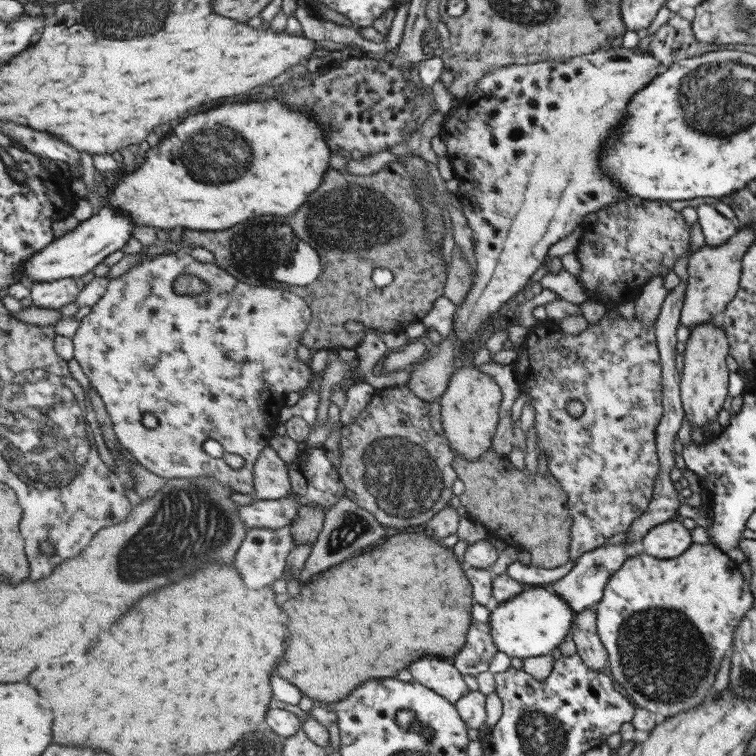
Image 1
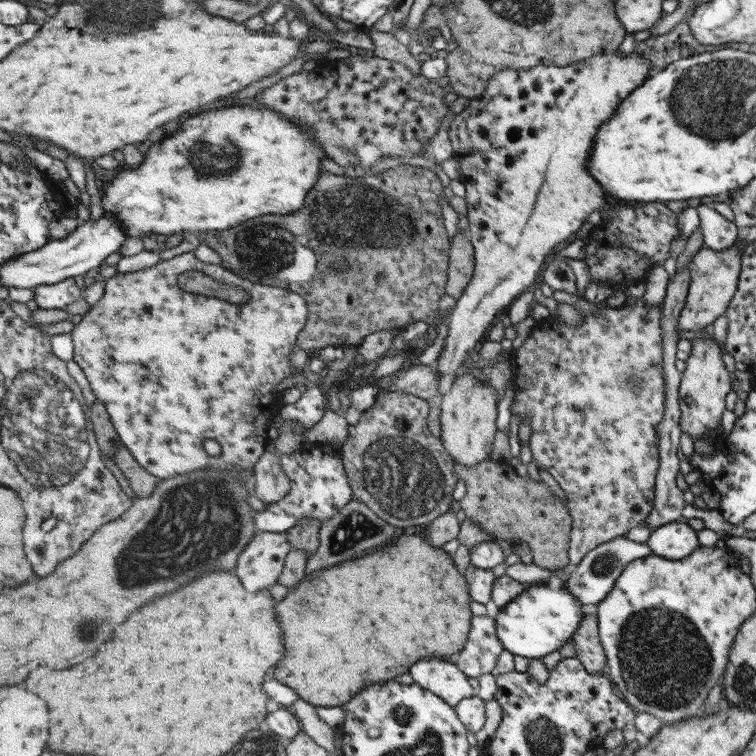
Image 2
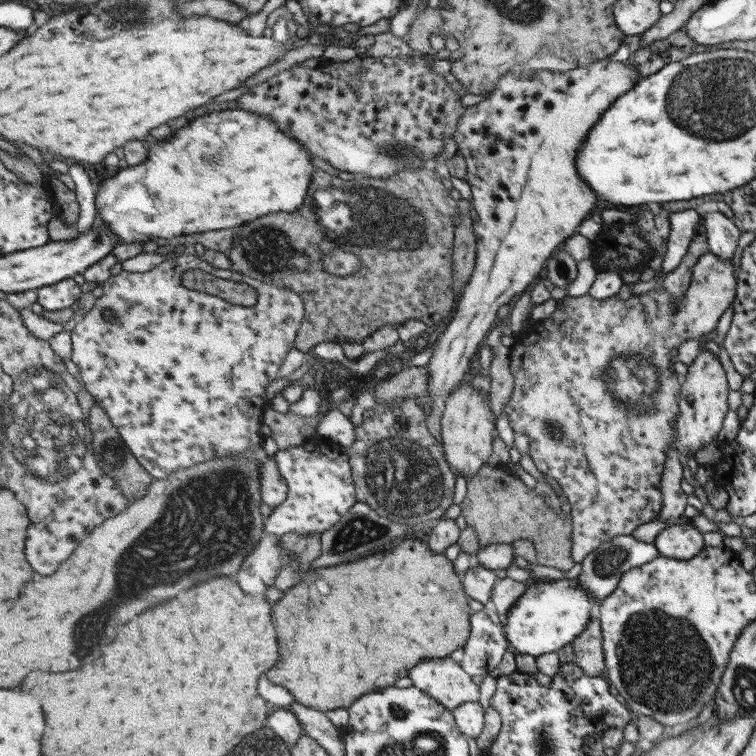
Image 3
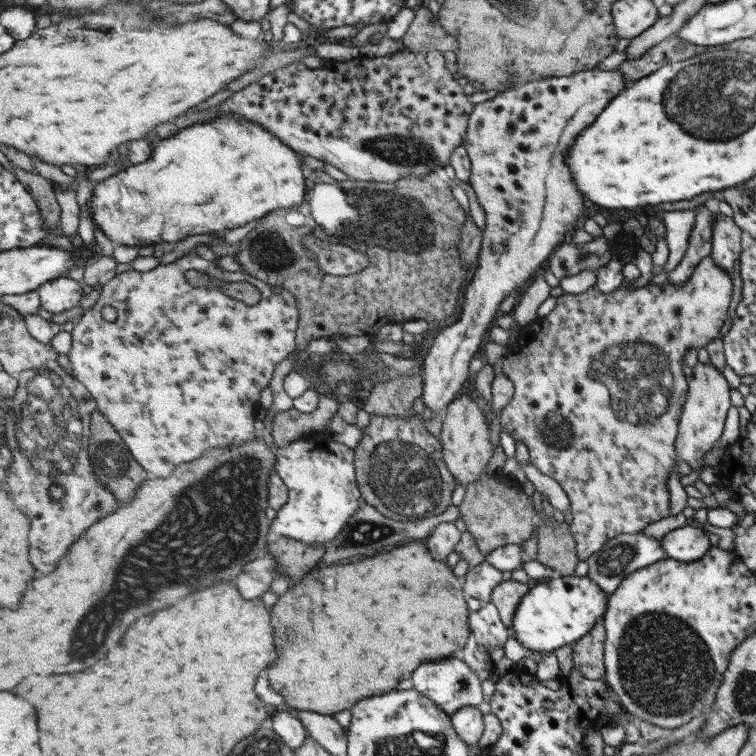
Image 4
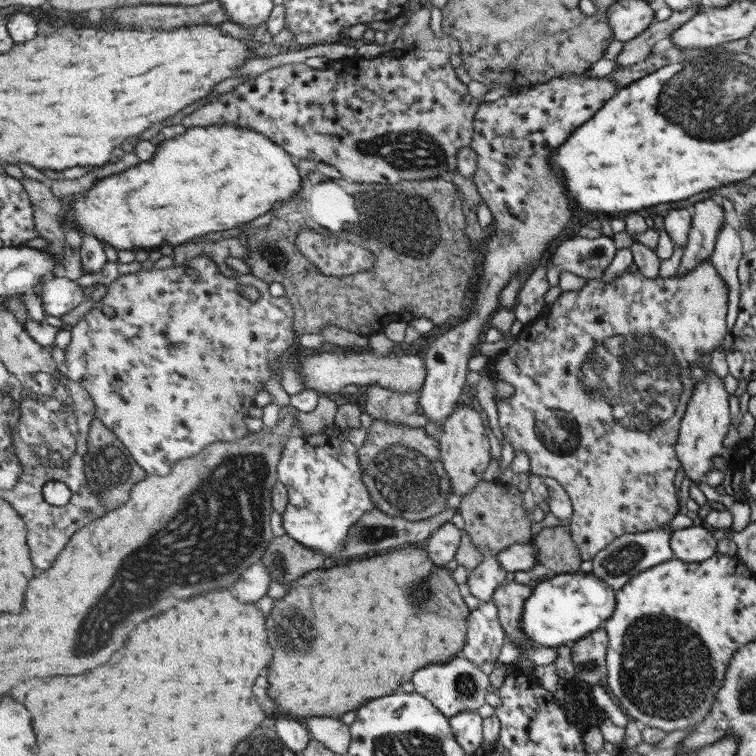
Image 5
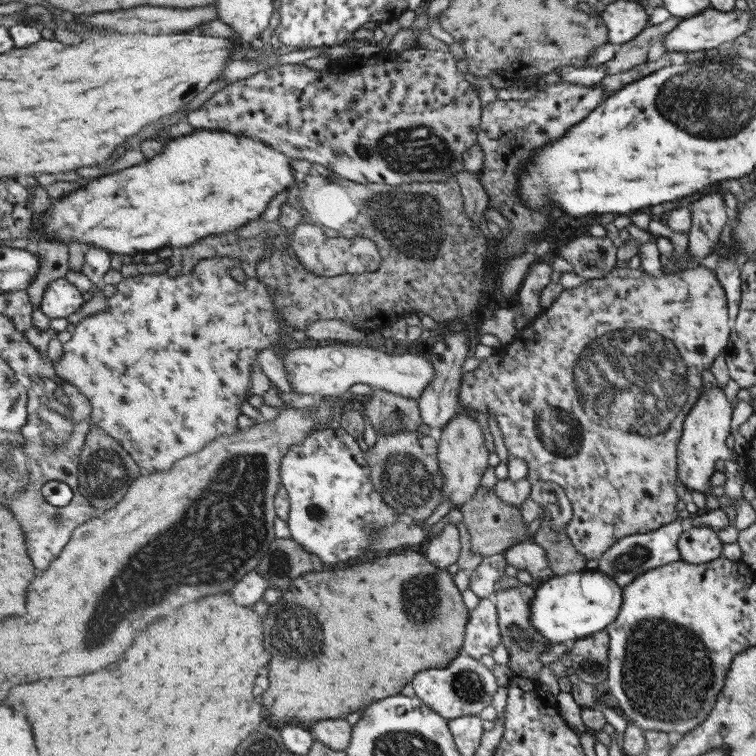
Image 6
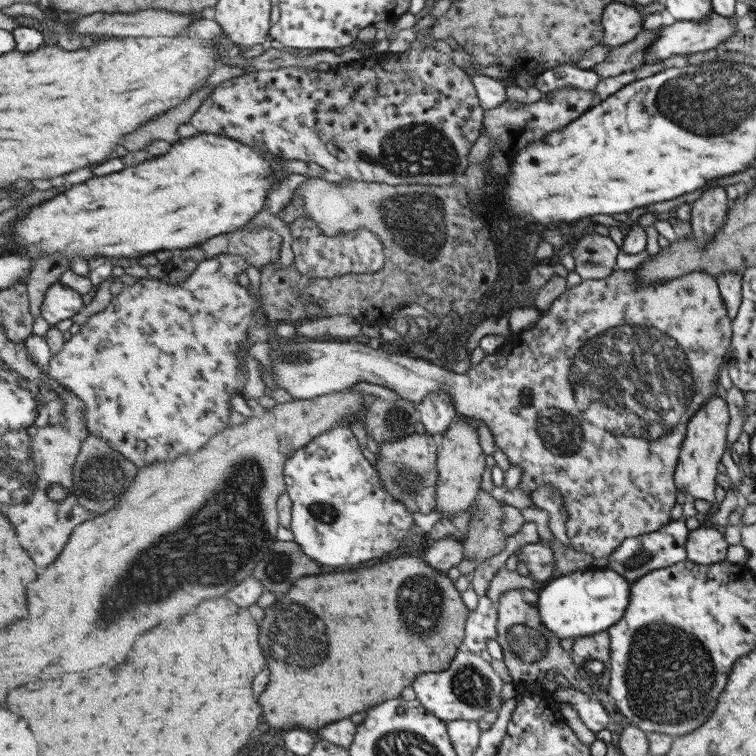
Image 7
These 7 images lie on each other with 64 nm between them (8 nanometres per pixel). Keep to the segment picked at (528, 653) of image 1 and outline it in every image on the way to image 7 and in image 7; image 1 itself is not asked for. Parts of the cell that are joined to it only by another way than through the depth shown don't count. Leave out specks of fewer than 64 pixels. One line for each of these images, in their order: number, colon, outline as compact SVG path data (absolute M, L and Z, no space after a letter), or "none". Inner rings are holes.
2: M551 582L551 584L537 584L521 592L515 600L511 600L495 618L497 624L497 638L505 650L513 656L523 658L541 658L545 654L557 652L563 644L573 640L573 634L579 630L583 622L583 614L591 610L581 604L575 594L565 584Z
3: M551 580L541 582L531 588L527 588L509 614L505 616L505 638L509 644L513 644L519 654L529 654L533 658L541 654L551 654L563 648L565 644L571 644L583 630L589 626L591 618L599 612L599 600L591 594L591 590L585 584L577 584L577 580Z
4: M553 576L549 582L533 586L519 602L513 616L513 634L529 650L553 652L563 644L575 644L607 614L609 592L601 590L587 576Z
5: M591 572L547 576L537 584L523 604L523 632L535 646L571 646L605 626L615 612L615 590Z
6: M581 570L565 576L549 576L535 590L535 598L531 600L531 624L533 628L549 642L567 642L587 638L597 632L605 632L611 622L619 616L623 606L623 586L611 578L611 574L603 574L597 570Z
7: M587 568L563 578L555 576L537 592L539 620L545 624L549 634L555 634L559 640L591 638L599 632L607 632L623 618L629 606L629 592L633 582L635 580L627 580L623 574L607 568Z

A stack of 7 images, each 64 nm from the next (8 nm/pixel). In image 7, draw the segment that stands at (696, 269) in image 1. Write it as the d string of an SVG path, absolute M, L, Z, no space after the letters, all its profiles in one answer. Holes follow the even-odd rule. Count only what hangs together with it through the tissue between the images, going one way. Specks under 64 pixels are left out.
M613 270L611 276L607 276L605 280L585 280L573 288L567 288L551 304L547 314L541 314L535 328L519 332L519 334L509 334L505 338L505 344L497 352L493 352L491 356L483 356L483 360L475 368L469 368L463 374L453 374L451 370L439 368L439 366L429 364L425 360L399 356L399 354L395 354L395 356L387 354L387 352L379 350L375 344L367 344L365 340L361 340L361 342L353 342L353 340L319 342L317 338L293 340L293 338L279 338L279 336L271 336L267 342L269 362L271 362L269 374L271 374L271 380L275 382L275 386L285 390L295 400L323 398L325 394L335 394L335 392L353 388L359 382L371 382L371 384L385 386L417 406L419 406L419 402L423 402L429 396L447 394L451 398L451 404L455 406L455 412L461 414L463 420L469 424L475 424L475 426L485 424L493 436L495 450L501 450L505 454L505 458L509 460L509 466L521 468L521 472L519 472L521 482L517 488L527 498L533 498L533 492L539 486L549 486L561 496L561 506L565 510L565 524L563 526L565 526L567 538L573 542L573 550L577 550L581 554L589 554L595 560L609 558L621 546L623 540L635 538L641 534L649 534L649 532L657 532L657 530L661 530L661 526L669 524L669 512L675 508L675 494L677 494L675 484L673 484L673 472L679 462L679 452L681 452L681 444L685 440L687 422L691 422L695 412L701 410L707 402L711 402L711 398L715 398L715 394L717 394L715 390L719 384L717 372L721 370L721 364L725 362L723 356L729 352L729 344L731 344L731 336L733 336L731 320L725 312L723 300L719 296L719 288L711 276L707 276L703 272L695 272L695 274L685 274L683 278L675 278L673 282L663 282L657 286L643 286L643 288L633 288L631 286L633 282L635 282L633 272Z

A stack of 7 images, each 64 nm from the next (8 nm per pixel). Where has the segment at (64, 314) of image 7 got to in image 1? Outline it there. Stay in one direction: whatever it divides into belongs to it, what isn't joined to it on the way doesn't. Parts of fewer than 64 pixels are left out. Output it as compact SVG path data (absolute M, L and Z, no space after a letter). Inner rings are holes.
M75 278L59 282L37 282L33 288L33 304L45 310L59 310L79 298L79 286Z

